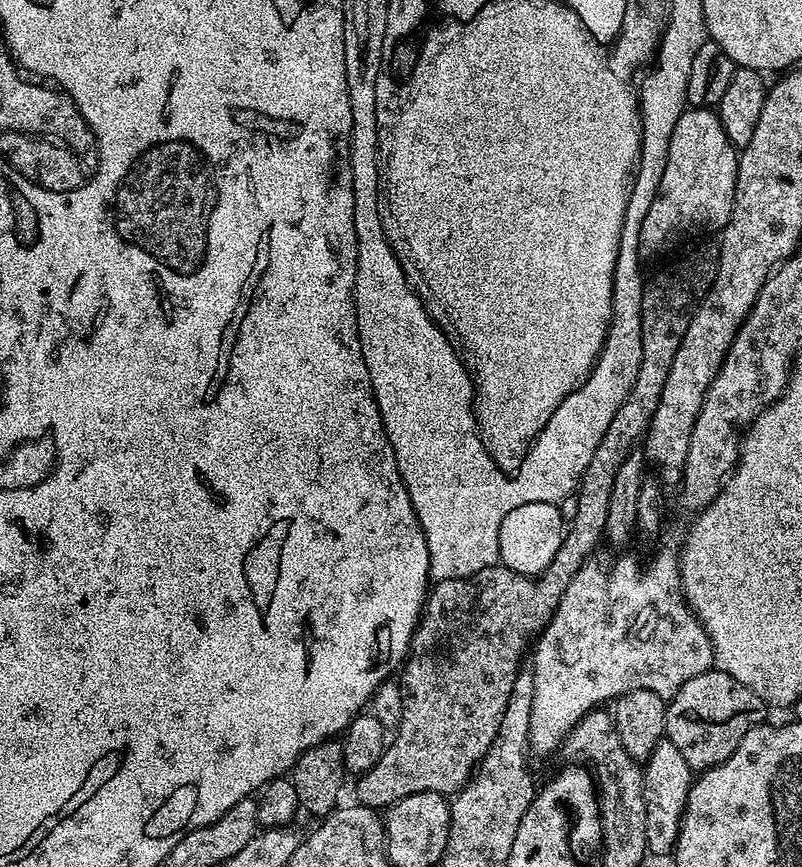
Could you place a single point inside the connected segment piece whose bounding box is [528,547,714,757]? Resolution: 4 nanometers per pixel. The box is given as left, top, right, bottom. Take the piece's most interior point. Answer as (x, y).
(620, 627)

